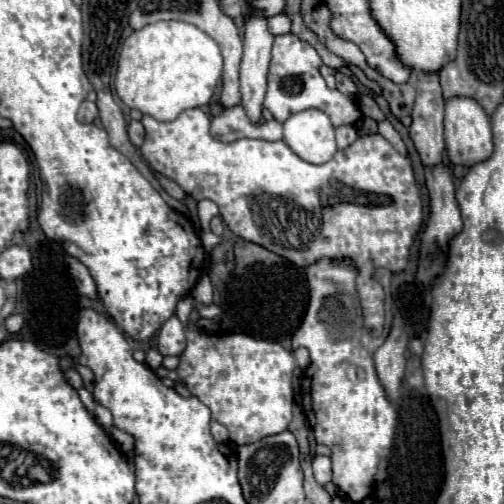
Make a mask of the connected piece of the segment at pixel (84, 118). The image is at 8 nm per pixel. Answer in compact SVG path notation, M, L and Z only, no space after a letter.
M84 101L78 109L78 121L82 121L82 123L92 123L96 119L96 115L98 115L98 109L92 101Z

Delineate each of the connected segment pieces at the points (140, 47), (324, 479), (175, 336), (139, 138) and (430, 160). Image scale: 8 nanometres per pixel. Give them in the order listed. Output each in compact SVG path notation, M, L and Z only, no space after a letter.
M158 21L152 25L134 31L122 45L122 53L118 59L114 87L118 97L130 107L138 109L146 115L152 115L156 121L174 121L182 111L192 107L208 105L214 95L214 89L222 75L222 55L218 43L198 29L192 23L184 21Z
M316 455L312 459L312 471L314 471L314 479L320 483L320 485L326 485L332 477L332 469L330 469L330 457L326 455Z
M170 317L156 339L156 347L162 355L180 355L186 347L186 337L184 337L184 325L178 321L178 317Z
M130 121L128 123L128 137L130 137L134 147L142 145L142 141L144 141L144 127L140 125L140 121Z
M416 75L416 105L412 113L410 139L422 159L424 167L440 165L444 159L442 117L444 99L438 83L438 75Z

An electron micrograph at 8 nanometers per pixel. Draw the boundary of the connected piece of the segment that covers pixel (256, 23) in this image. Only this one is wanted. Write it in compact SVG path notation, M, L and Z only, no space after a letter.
M252 9L246 21L244 57L240 65L242 107L246 109L248 117L252 117L252 121L260 119L272 41L274 35L268 29L268 17L260 9Z

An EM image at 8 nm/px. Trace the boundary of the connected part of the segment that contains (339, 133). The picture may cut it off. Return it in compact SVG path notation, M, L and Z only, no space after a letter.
M340 125L338 129L336 129L336 143L338 143L338 149L344 149L344 145L350 145L354 139L358 137L358 133L356 133L356 129L354 129L354 125Z

